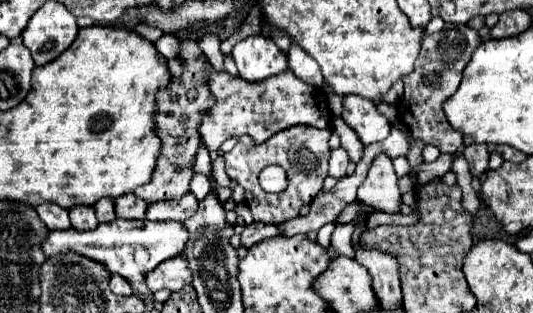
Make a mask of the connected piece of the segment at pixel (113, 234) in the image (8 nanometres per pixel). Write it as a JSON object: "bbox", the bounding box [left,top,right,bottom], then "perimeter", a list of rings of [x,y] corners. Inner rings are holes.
{"bbox":[43,218,189,294],"perimeter":[[[117,218],[109,224],[99,224],[95,230],[81,232],[75,228],[69,230],[51,230],[47,240],[43,240],[45,258],[59,254],[75,252],[103,264],[109,272],[123,276],[137,292],[145,294],[147,284],[145,276],[157,268],[161,262],[179,256],[189,240],[189,232],[181,222],[151,222],[151,220],[123,220]]]}

